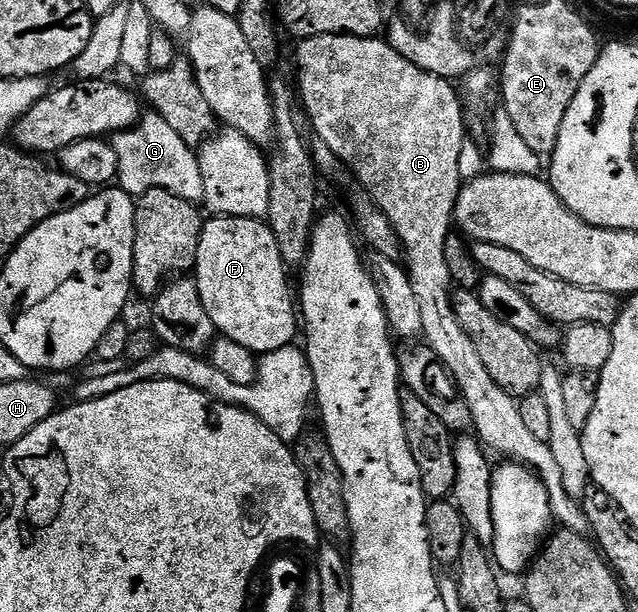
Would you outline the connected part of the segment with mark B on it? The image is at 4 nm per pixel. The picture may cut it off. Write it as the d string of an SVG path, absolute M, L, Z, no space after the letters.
M324 35L323 37L311 37L310 39L300 40L296 44L297 47L297 73L301 77L301 87L299 86L299 98L303 104L303 110L307 116L308 122L317 130L316 134L331 149L331 153L335 153L345 162L345 166L352 171L354 177L359 180L367 189L367 193L375 201L375 205L379 205L379 209L383 209L383 213L387 213L387 221L391 221L391 225L397 234L397 240L400 241L403 248L403 263L409 273L409 280L415 289L415 298L419 300L419 310L423 316L424 342L431 348L436 355L436 362L445 366L449 370L451 378L457 382L459 395L464 399L467 407L471 411L473 418L473 428L476 438L490 452L498 451L499 454L505 455L506 460L520 463L529 468L533 474L543 481L543 485L549 494L551 501L551 509L553 510L553 518L564 530L579 531L582 533L589 531L589 522L585 516L585 508L576 498L568 495L563 487L563 478L560 472L558 462L555 461L554 454L551 453L548 443L539 441L528 431L523 425L523 417L519 417L520 402L514 396L508 395L503 389L499 389L499 385L495 385L495 381L491 381L491 373L487 373L487 368L483 366L483 360L479 358L479 349L475 349L475 341L471 341L471 337L463 329L463 325L459 323L459 317L455 315L453 308L453 291L454 281L447 273L447 256L444 255L443 249L447 237L451 233L455 220L453 210L457 204L457 198L463 186L463 180L459 175L459 153L462 152L463 143L467 138L465 132L465 115L461 112L461 99L457 96L457 91L452 82L448 79L441 79L437 75L427 73L423 69L419 69L411 61L407 61L407 57L403 57L399 53L395 53L395 49L391 49L388 41L381 37L370 37L368 39L360 39L357 35Z

